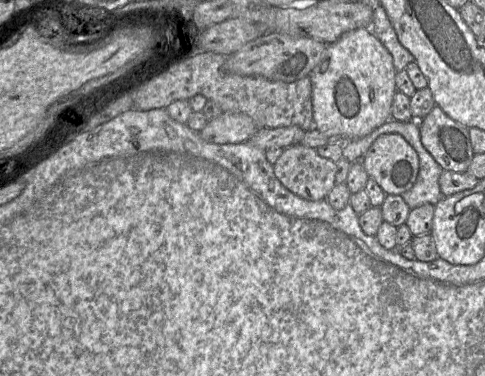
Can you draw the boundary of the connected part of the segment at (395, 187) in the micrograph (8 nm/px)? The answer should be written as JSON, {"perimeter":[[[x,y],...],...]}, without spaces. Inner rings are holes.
{"perimeter":[[[388,133],[379,136],[362,158],[368,176],[373,178],[386,195],[401,195],[415,183],[419,172],[419,158],[413,147],[400,135]]]}

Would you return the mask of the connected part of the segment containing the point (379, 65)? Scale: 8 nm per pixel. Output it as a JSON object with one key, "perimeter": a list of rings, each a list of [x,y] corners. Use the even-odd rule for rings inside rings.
{"perimeter":[[[357,28],[344,33],[336,42],[328,44],[319,63],[311,70],[309,78],[312,84],[312,106],[313,106],[313,128],[325,134],[337,134],[345,140],[360,139],[386,123],[391,118],[391,105],[396,89],[395,84],[396,70],[393,59],[389,51],[378,40],[369,28]]]}

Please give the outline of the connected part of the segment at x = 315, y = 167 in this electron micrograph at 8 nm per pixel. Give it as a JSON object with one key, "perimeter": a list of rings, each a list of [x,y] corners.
{"perimeter":[[[302,144],[285,148],[273,167],[282,185],[305,200],[326,199],[335,185],[335,162]]]}

